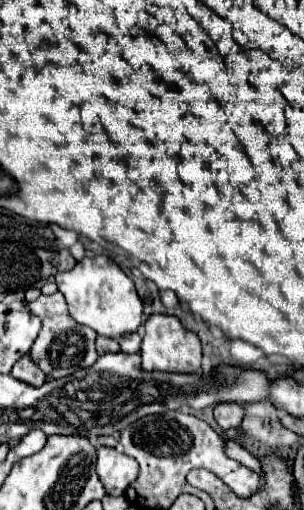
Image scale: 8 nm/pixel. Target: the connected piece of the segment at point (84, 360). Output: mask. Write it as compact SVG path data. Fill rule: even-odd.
M55 292L51 296L45 296L41 294L35 302L29 304L29 310L31 314L39 316L41 318L41 332L39 336L35 338L33 346L31 346L31 360L51 378L63 378L63 376L69 376L73 374L75 370L81 370L81 368L89 368L97 358L97 350L95 350L95 340L97 340L97 334L95 330L83 326L83 324L77 324L69 312L67 312L67 304L65 304L65 298L61 292Z

